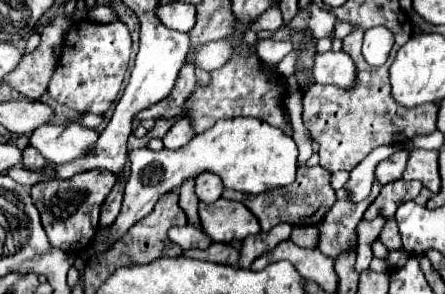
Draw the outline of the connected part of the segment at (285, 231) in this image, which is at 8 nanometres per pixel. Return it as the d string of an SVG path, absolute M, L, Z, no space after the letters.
M279 223L277 227L273 227L273 231L265 233L257 233L257 235L249 235L245 241L243 241L243 247L241 247L241 261L239 261L239 267L249 267L257 257L261 257L263 253L271 251L273 247L277 247L277 243L289 239L291 235L291 229L289 223Z

